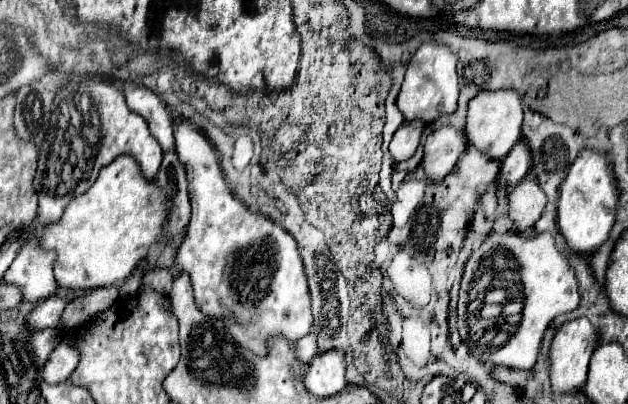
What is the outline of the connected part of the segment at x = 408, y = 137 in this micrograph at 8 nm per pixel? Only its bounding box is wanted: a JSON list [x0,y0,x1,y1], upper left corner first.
[390,121,424,163]

